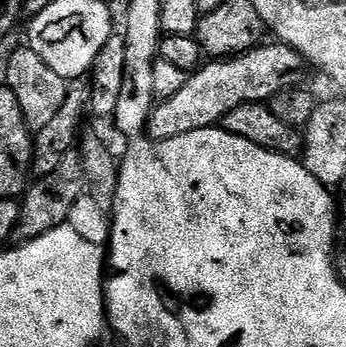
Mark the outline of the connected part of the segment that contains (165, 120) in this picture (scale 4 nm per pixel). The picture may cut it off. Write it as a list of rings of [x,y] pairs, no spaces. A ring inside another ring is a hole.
[[[266,41],[261,45],[245,51],[243,55],[232,55],[229,59],[216,59],[203,62],[197,71],[187,74],[184,86],[173,97],[161,100],[150,114],[149,138],[159,144],[168,141],[172,137],[184,137],[184,133],[196,133],[196,129],[208,129],[217,127],[225,120],[232,109],[236,109],[245,103],[266,103],[276,93],[295,86],[302,75],[304,60],[302,54],[289,47],[287,43]]]

